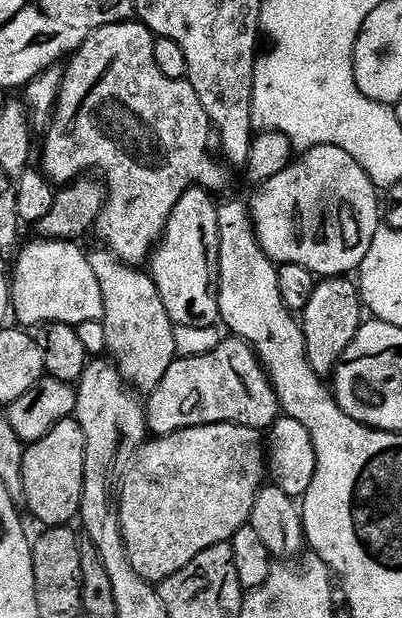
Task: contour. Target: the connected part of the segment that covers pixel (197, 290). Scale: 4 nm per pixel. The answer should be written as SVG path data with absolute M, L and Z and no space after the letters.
M191 188L180 196L166 232L148 262L160 300L164 300L164 308L168 308L168 316L175 326L208 328L220 322L216 285L218 206L210 198L213 198L211 191L201 188Z

